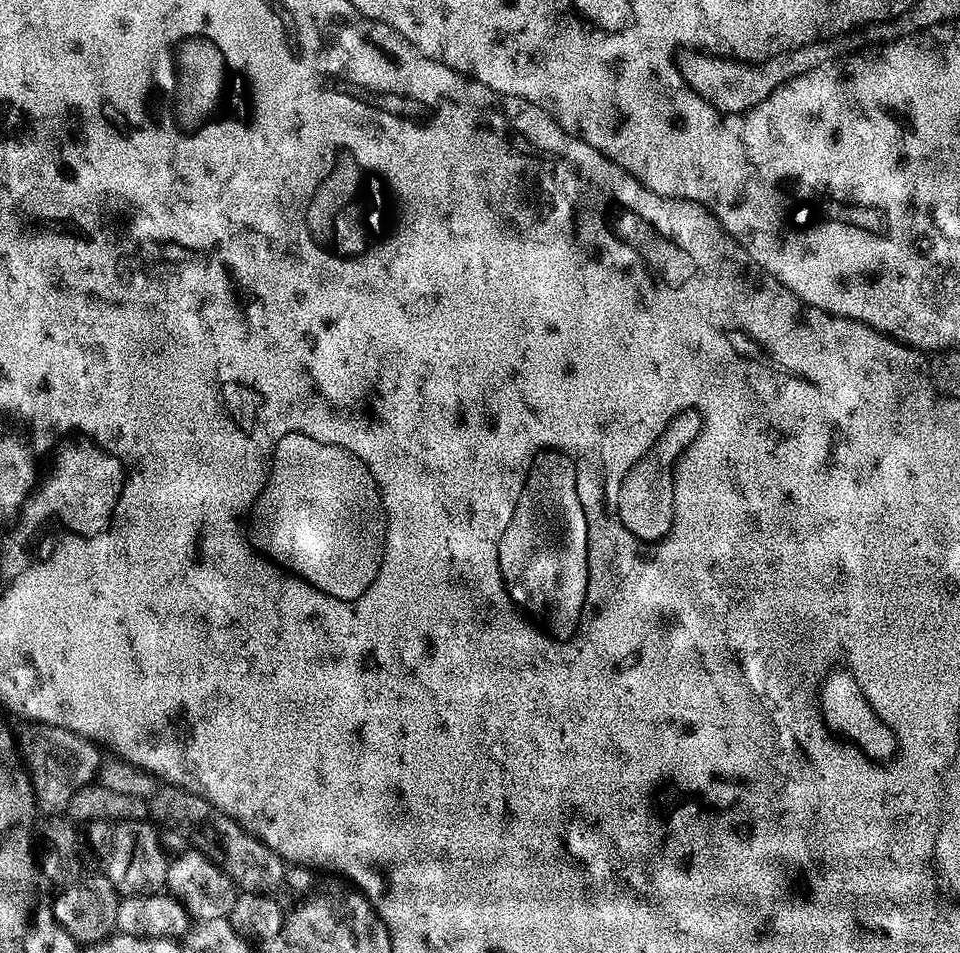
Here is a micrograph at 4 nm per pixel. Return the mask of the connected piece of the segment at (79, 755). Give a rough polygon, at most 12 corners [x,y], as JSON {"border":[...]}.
{"border":[[35,722],[18,751],[39,811],[63,813],[99,777],[102,749]]}

